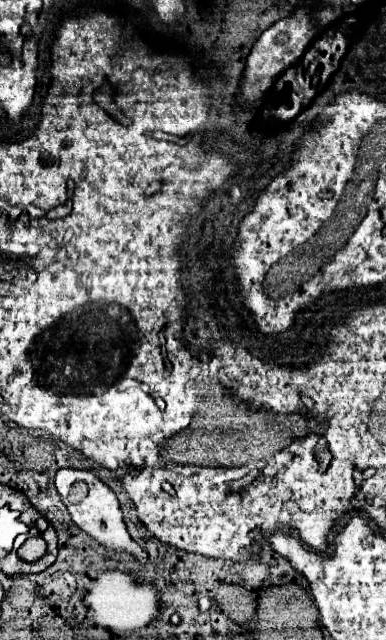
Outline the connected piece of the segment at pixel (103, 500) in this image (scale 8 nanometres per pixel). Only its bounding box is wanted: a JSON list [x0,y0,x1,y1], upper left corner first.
[55,468,147,564]

